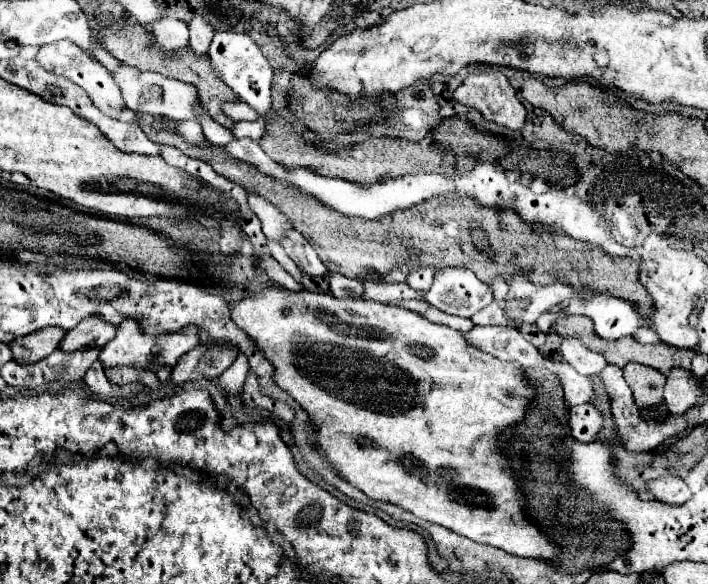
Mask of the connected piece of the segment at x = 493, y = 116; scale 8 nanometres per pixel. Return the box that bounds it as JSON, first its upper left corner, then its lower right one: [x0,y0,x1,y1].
[455,64,525,130]

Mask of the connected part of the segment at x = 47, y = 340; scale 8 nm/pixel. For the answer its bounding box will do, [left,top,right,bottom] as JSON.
[11,328,67,362]

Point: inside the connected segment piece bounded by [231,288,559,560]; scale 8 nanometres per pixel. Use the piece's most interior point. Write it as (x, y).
(415, 423)

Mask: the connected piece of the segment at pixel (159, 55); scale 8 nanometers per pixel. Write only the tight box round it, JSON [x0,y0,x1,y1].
[99,20,239,128]

